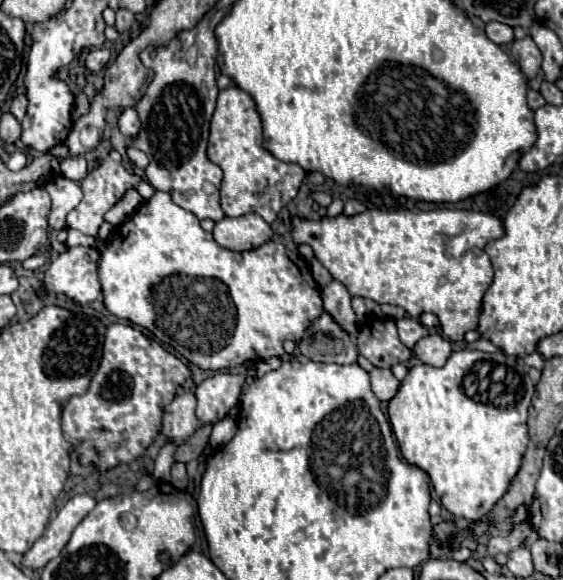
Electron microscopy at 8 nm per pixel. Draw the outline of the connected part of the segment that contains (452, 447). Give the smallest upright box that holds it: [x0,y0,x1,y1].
[387,351,535,521]

